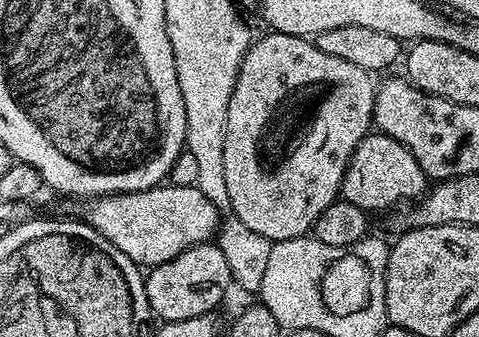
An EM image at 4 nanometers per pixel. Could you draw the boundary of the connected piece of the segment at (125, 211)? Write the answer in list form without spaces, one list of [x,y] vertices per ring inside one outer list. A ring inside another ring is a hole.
[[[163,183],[152,187],[148,191],[132,191],[131,193],[113,193],[107,197],[96,197],[85,202],[86,205],[80,213],[81,220],[91,227],[108,243],[112,243],[128,259],[132,259],[139,267],[153,267],[160,263],[168,263],[168,259],[176,259],[184,251],[188,251],[193,245],[205,245],[217,234],[220,224],[220,211],[198,190],[197,184],[192,186],[176,186],[171,183]]]

